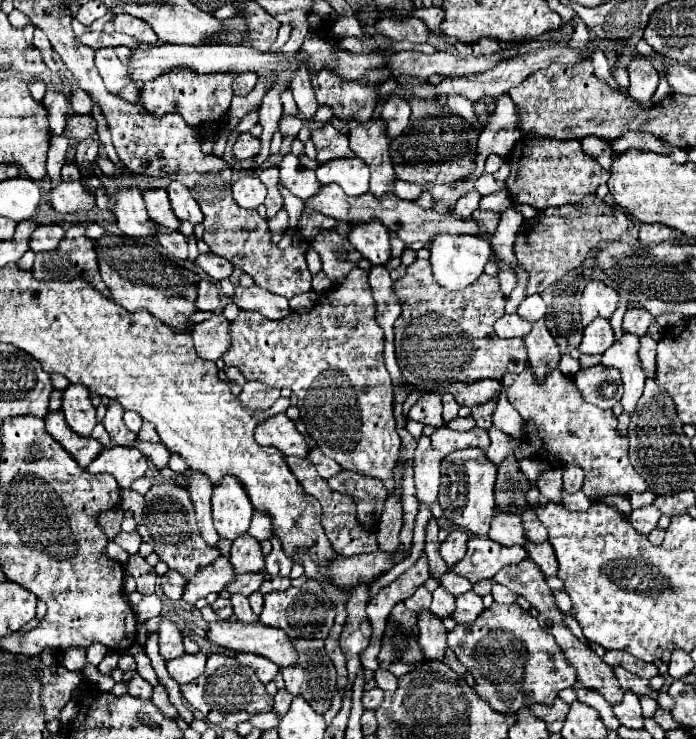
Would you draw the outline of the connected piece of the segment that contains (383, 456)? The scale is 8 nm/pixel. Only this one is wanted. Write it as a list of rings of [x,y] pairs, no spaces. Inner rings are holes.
[[[355,267],[353,273],[349,273],[343,283],[333,285],[333,289],[329,289],[329,293],[323,293],[321,301],[317,305],[313,305],[313,309],[307,311],[307,313],[289,313],[289,317],[283,317],[279,321],[269,321],[269,319],[261,317],[261,313],[241,311],[237,315],[237,319],[231,321],[231,347],[223,355],[223,361],[225,361],[225,365],[237,367],[245,375],[247,381],[261,381],[267,387],[285,387],[287,385],[299,397],[297,407],[301,409],[301,417],[307,417],[305,427],[311,433],[311,437],[317,441],[317,447],[321,449],[321,453],[325,457],[335,459],[343,469],[349,469],[349,471],[355,471],[355,473],[361,473],[361,475],[367,475],[367,477],[381,479],[385,483],[387,491],[393,493],[393,489],[395,489],[393,469],[395,469],[397,459],[399,459],[401,439],[399,439],[399,435],[395,431],[395,421],[393,421],[393,383],[391,383],[391,377],[389,377],[389,373],[385,369],[385,361],[383,361],[383,329],[375,321],[375,301],[371,297],[371,287],[369,287],[369,281],[367,281],[367,273],[363,269]]]

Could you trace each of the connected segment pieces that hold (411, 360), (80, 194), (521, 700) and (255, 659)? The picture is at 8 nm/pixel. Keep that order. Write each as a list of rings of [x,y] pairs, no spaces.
[[[417,259],[413,265],[407,267],[405,277],[393,283],[393,289],[401,289],[399,297],[403,297],[401,317],[395,321],[395,351],[403,381],[407,385],[413,385],[421,391],[435,391],[443,383],[473,383],[479,379],[501,381],[507,371],[521,373],[527,367],[529,357],[523,339],[499,339],[493,331],[495,319],[505,313],[505,301],[497,277],[481,275],[473,285],[463,291],[447,291],[437,285],[429,261]]]
[[[63,181],[51,191],[51,205],[59,213],[75,213],[93,209],[97,205],[97,199],[81,185],[81,181]]]
[[[495,603],[491,609],[485,609],[473,623],[457,625],[447,639],[449,647],[453,649],[455,657],[467,667],[467,671],[475,679],[475,693],[493,707],[497,713],[515,715],[521,707],[529,707],[533,703],[553,705],[553,699],[561,689],[573,687],[575,683],[575,669],[569,665],[561,649],[557,647],[555,639],[539,627],[537,619],[523,611],[519,605],[499,605]]]
[[[237,653],[235,659],[237,659],[241,665],[251,667],[261,683],[269,683],[269,681],[273,681],[273,677],[275,677],[277,671],[279,671],[279,667],[273,665],[269,659],[259,657],[259,655],[253,655],[253,653]]]

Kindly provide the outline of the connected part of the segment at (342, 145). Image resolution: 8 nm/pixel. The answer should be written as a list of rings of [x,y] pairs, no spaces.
[[[323,125],[311,133],[311,141],[317,149],[317,163],[323,165],[325,161],[339,159],[339,157],[353,157],[349,149],[349,141],[345,135],[337,133],[331,125]]]

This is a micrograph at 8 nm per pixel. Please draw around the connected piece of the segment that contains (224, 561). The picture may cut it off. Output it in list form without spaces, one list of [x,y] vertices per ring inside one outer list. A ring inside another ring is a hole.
[[[217,557],[217,561],[213,561],[205,569],[199,569],[187,581],[183,601],[189,603],[189,605],[195,605],[197,599],[207,597],[209,593],[219,593],[221,589],[225,589],[225,585],[233,577],[235,577],[235,571],[233,571],[233,565],[229,563],[229,559],[227,557]]]

